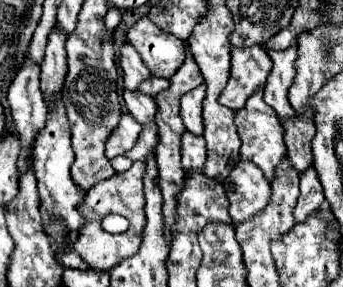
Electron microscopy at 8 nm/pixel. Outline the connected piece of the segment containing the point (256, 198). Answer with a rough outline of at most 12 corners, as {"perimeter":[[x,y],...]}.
{"perimeter":[[241,160],[223,182],[233,222],[269,202],[269,180]]}

